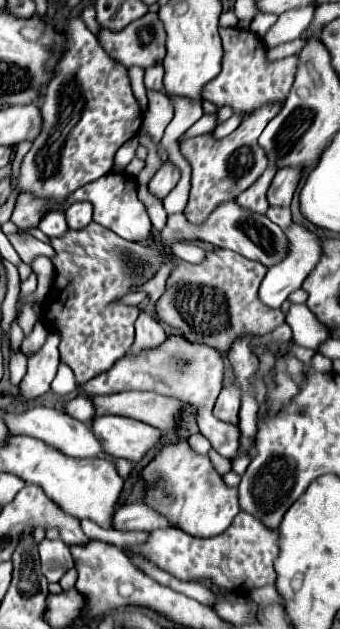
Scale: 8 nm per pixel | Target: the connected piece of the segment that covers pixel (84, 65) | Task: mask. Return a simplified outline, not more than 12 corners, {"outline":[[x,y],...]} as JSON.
{"outline":[[73,17],[19,191],[61,205],[107,175],[143,113]]}

